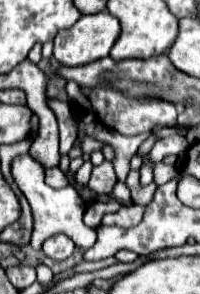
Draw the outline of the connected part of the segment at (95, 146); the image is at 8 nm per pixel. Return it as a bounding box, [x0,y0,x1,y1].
[78,130,105,154]

